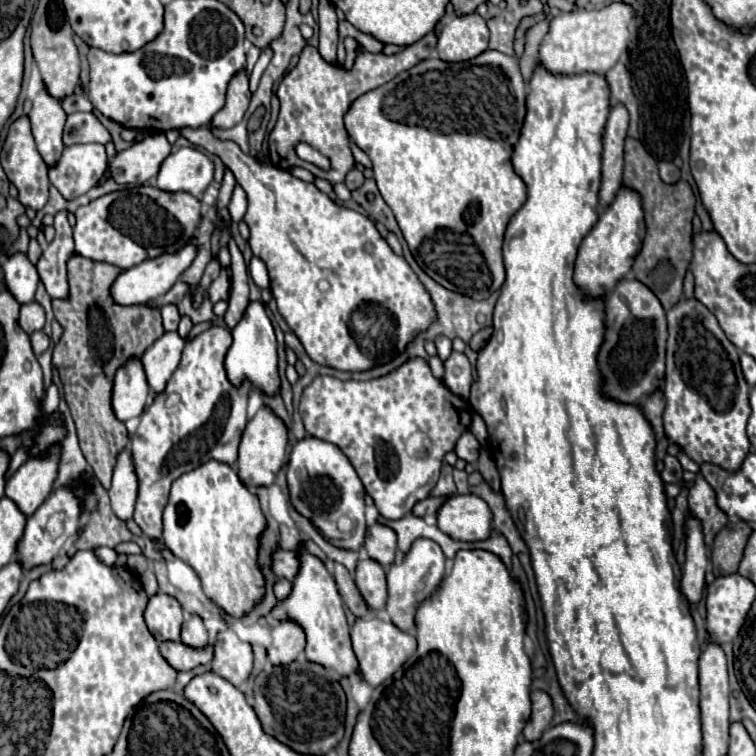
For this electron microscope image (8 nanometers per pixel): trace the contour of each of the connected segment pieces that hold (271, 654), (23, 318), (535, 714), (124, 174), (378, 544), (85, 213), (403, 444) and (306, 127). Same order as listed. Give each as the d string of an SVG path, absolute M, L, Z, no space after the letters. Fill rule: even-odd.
M286 620L276 626L272 626L272 644L268 648L268 660L274 666L286 666L288 662L294 662L306 646L306 638L300 626Z
M28 302L20 308L20 326L26 334L32 334L36 330L42 330L46 324L46 316L44 316L44 308L38 302Z
M534 690L530 694L532 700L532 716L528 720L528 724L524 726L524 738L528 742L534 742L542 736L542 732L546 728L550 728L552 716L554 716L554 708L552 708L552 700L546 692L542 690Z
M150 134L134 146L118 152L108 162L108 170L118 184L144 184L158 174L160 164L170 152L172 146L164 134Z
M374 524L366 532L364 548L372 560L380 562L382 566L390 566L396 554L396 532L384 524Z
M128 186L120 192L100 196L98 200L76 210L76 254L94 262L132 268L148 258L182 250L194 240L200 220L202 202L192 194L172 194L154 186Z
M414 358L396 372L370 382L314 378L300 402L306 432L342 450L376 502L378 512L388 520L404 518L416 502L428 497L440 476L444 454L454 450L460 434L468 430L462 420L466 410L468 404L436 380L422 358ZM418 432L420 456L408 446L410 436ZM386 444L392 446L386 448Z
M434 32L426 34L416 44L406 46L402 52L392 54L392 56L372 54L372 52L366 52L362 46L358 46L354 66L352 66L352 70L346 70L338 64L324 62L318 48L306 44L300 52L298 64L284 76L284 80L280 82L280 86L276 90L276 94L280 98L280 116L278 116L274 130L270 132L270 160L272 160L272 164L282 170L302 166L302 168L310 170L314 176L326 178L332 184L344 182L344 176L356 166L356 160L350 150L350 138L344 128L344 112L348 110L352 100L358 98L360 94L374 90L380 84L390 82L396 74L410 70L418 62L426 60L430 56L432 48L436 48ZM298 142L306 142L306 144L314 146L322 156L326 156L330 160L330 170L322 170L318 166L312 166L310 162L300 160L294 152L294 146Z

